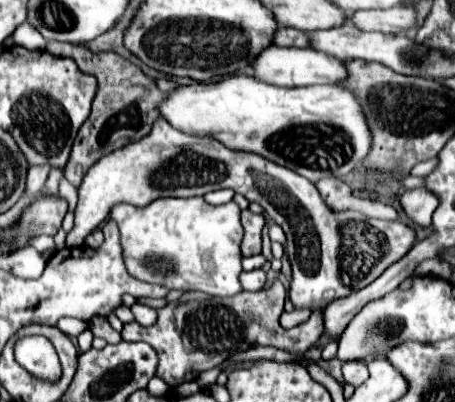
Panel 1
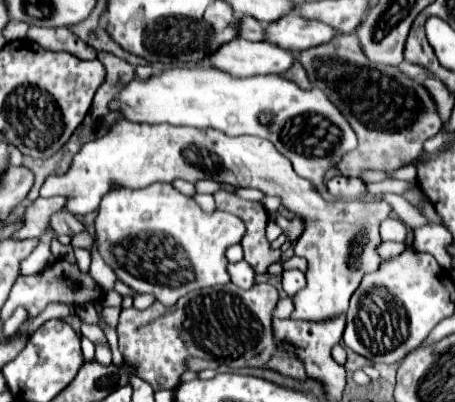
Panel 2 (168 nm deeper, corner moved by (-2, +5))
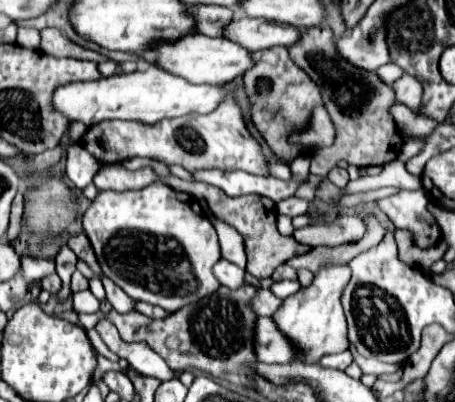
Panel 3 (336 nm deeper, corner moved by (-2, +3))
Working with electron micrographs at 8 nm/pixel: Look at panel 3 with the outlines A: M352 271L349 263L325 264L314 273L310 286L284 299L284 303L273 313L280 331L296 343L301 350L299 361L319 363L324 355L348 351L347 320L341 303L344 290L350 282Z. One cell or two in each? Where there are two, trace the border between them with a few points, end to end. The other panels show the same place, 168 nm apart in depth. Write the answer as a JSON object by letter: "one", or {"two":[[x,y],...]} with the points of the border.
{"A":"one"}

